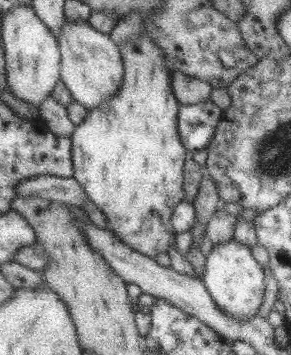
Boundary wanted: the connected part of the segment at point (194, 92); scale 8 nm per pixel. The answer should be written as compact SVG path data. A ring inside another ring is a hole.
M169 67L170 88L174 97L180 104L194 105L194 103L206 103L210 100L210 90L213 88L209 83L196 77L182 74Z

